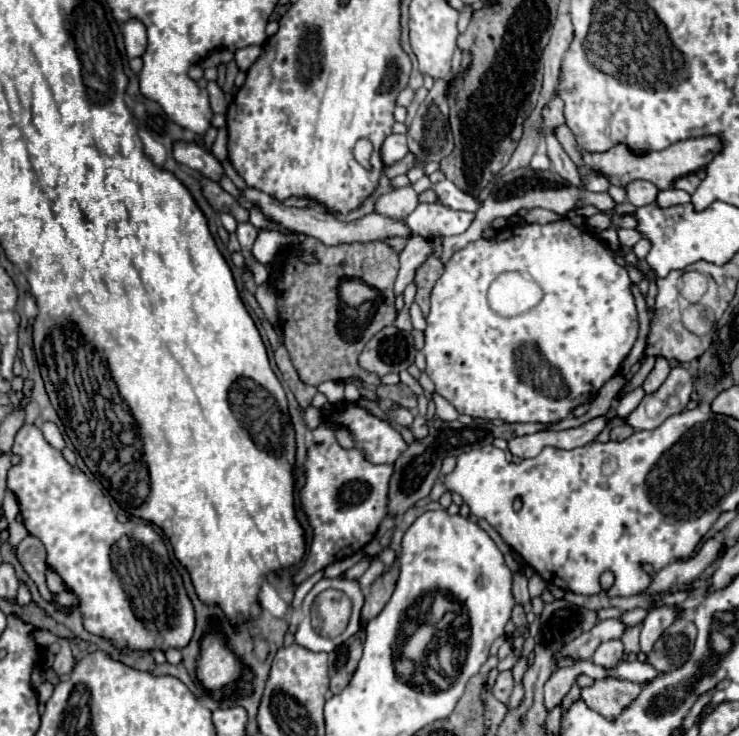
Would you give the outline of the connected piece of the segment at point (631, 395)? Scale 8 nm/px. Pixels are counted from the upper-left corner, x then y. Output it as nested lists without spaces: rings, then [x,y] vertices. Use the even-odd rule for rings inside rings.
[[[635,388],[631,392],[627,392],[621,400],[619,400],[619,406],[617,406],[617,414],[619,418],[627,418],[627,414],[631,414],[635,410],[635,406],[639,406],[639,402],[643,400],[645,392],[641,388]]]

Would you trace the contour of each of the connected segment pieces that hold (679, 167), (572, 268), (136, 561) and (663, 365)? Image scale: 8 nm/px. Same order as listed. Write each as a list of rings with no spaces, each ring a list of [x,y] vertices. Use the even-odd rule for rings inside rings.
[[[701,136],[701,138],[689,138],[689,140],[675,142],[673,146],[665,148],[665,150],[659,150],[659,152],[645,152],[645,154],[635,154],[629,146],[619,142],[619,144],[611,146],[605,152],[583,152],[581,158],[583,158],[583,164],[593,174],[609,178],[609,182],[615,184],[615,186],[623,186],[625,188],[633,180],[649,180],[659,190],[667,190],[667,188],[673,186],[673,182],[677,178],[705,168],[719,150],[721,150],[719,138],[715,138],[715,136]]]
[[[561,218],[561,220],[549,222],[549,224],[505,226],[493,238],[489,238],[489,240],[481,238],[477,242],[467,244],[463,250],[455,252],[451,256],[451,260],[445,264],[443,276],[435,282],[433,292],[431,292],[431,312],[427,316],[427,328],[425,328],[425,348],[423,348],[423,354],[427,358],[425,372],[435,382],[437,394],[441,394],[447,402],[451,402],[459,410],[459,414],[467,414],[471,418],[503,420],[503,422],[509,422],[509,424],[513,424],[513,422],[541,422],[541,424],[561,422],[563,418],[569,416],[571,410],[589,402],[591,396],[595,396],[603,388],[603,384],[619,372],[623,360],[631,352],[631,348],[637,340],[637,334],[639,334],[639,316],[637,316],[637,306],[635,306],[635,298],[633,298],[633,292],[631,292],[631,284],[633,282],[631,282],[627,270],[615,262],[613,252],[607,248],[607,244],[601,238],[597,238],[587,226],[575,226],[569,218]],[[503,272],[527,272],[527,274],[531,274],[531,278],[543,290],[541,302],[535,308],[531,308],[529,312],[513,316],[513,318],[497,316],[497,312],[493,312],[489,302],[487,302],[487,290],[489,290],[491,282]],[[523,344],[527,344],[527,352],[523,352],[521,360],[517,360],[515,350]]]
[[[23,426],[19,430],[13,452],[21,456],[21,464],[9,470],[7,488],[17,498],[27,532],[43,542],[47,566],[55,570],[63,578],[67,590],[77,596],[83,628],[111,640],[117,650],[151,652],[159,648],[167,652],[169,648],[185,648],[193,638],[195,610],[183,586],[183,578],[173,566],[169,550],[155,528],[143,522],[121,524],[99,484],[89,480],[77,466],[71,466],[59,450],[51,448],[37,426]]]
[[[657,358],[657,364],[655,364],[653,372],[647,376],[647,380],[645,380],[645,384],[643,384],[643,390],[645,390],[647,394],[653,394],[655,390],[659,390],[659,386],[667,380],[669,372],[671,372],[671,368],[669,368],[667,360],[665,360],[665,358]]]

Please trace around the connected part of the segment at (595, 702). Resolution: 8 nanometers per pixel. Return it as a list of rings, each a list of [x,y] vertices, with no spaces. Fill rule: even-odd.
[[[603,678],[595,680],[593,686],[581,690],[581,698],[589,708],[595,708],[605,718],[615,718],[625,706],[629,706],[641,692],[641,684],[621,680],[621,678]]]

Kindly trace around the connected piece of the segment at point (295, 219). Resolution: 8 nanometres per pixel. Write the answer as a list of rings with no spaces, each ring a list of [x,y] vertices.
[[[247,188],[241,194],[239,202],[245,208],[251,208],[253,204],[257,204],[265,212],[265,216],[279,222],[287,230],[297,232],[297,234],[305,234],[305,236],[313,236],[313,238],[321,240],[327,246],[337,246],[337,244],[343,244],[343,242],[373,242],[373,240],[383,240],[387,236],[405,236],[405,238],[411,236],[409,228],[403,222],[395,222],[393,218],[381,216],[381,214],[375,214],[375,212],[369,214],[369,216],[359,218],[357,222],[341,222],[333,214],[325,212],[325,208],[321,208],[321,206],[317,206],[317,208],[291,208],[291,206],[285,206],[283,202],[279,202],[277,198],[271,198],[269,194],[263,194],[255,188]]]

